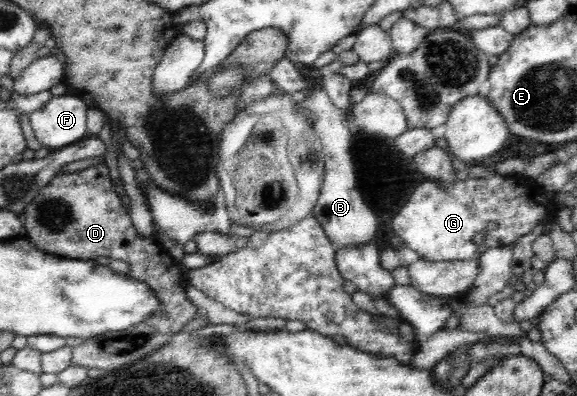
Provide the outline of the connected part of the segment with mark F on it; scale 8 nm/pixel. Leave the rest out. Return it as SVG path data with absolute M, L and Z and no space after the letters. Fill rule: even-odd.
M77 92L52 96L44 107L30 113L36 139L51 150L72 145L88 137L88 102Z

